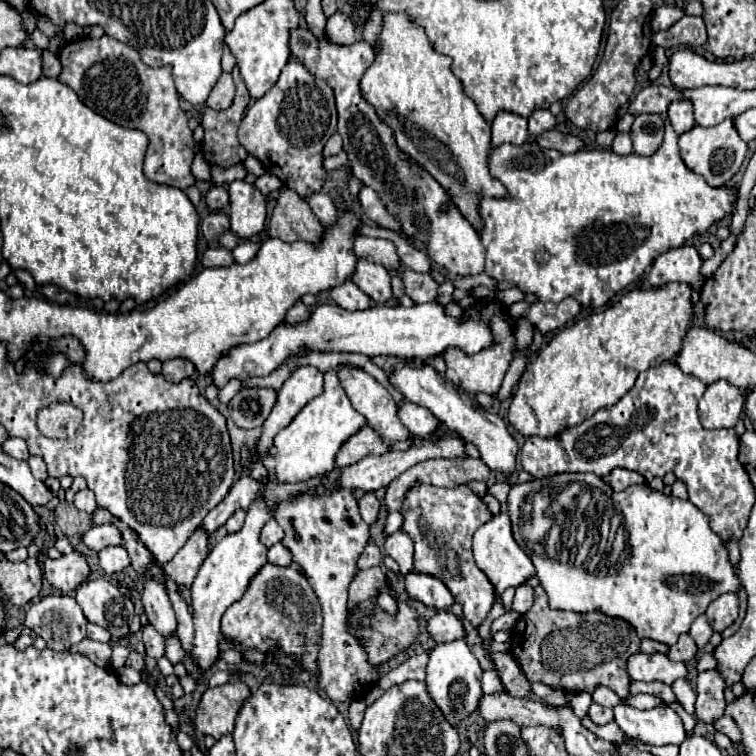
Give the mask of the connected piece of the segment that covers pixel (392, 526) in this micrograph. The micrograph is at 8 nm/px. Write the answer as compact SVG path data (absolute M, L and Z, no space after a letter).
M390 512L386 518L386 526L384 526L384 534L390 536L394 532L398 532L402 526L402 514L400 512Z

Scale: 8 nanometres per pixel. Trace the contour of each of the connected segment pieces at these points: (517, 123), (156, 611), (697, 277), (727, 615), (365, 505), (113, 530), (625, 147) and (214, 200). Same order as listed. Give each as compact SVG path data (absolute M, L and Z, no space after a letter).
M500 110L496 118L490 122L490 126L492 126L492 146L500 146L504 142L524 144L528 138L528 120L506 110Z
M146 576L142 590L142 604L148 616L148 622L162 634L170 634L176 630L176 616L172 604L168 600L168 592L160 580L154 576Z
M682 246L662 252L648 274L648 282L652 286L662 286L668 282L688 282L696 292L702 288L702 274L700 274L702 258L698 256L696 248Z
M728 592L728 594L722 594L720 598L716 598L708 610L706 610L706 616L710 620L710 626L716 630L716 632L722 632L726 630L728 626L732 626L736 620L738 620L738 608L740 608L740 598L738 594L734 592Z
M366 492L358 500L358 506L360 506L360 516L364 518L364 522L366 524L374 524L376 516L378 516L378 510L380 510L380 502L376 500L376 496L372 492Z
M114 524L94 526L92 530L88 530L88 534L82 536L82 542L96 552L100 552L106 546L124 546L124 538Z
M616 132L616 138L614 138L610 150L612 150L614 154L618 154L618 156L628 156L628 154L632 154L634 148L632 148L632 138L630 138L630 134L628 134L628 132Z
M212 186L206 194L206 204L210 210L222 210L229 203L229 193L223 186Z

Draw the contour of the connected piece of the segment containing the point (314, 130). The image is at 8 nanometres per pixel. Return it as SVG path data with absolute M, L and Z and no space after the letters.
M292 58L272 90L248 108L238 138L246 152L262 162L266 172L278 176L284 186L296 194L310 196L324 184L326 170L322 168L322 148L336 130L336 120L338 114L332 88L324 80L312 76L302 62Z

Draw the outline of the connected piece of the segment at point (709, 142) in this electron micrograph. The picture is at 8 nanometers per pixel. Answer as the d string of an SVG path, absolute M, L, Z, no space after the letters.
M724 120L716 126L694 126L690 132L684 132L680 136L680 154L684 164L696 172L702 174L706 178L706 182L714 188L724 186L728 180L732 180L732 176L740 170L742 160L746 156L746 144L740 140L740 136L736 134L736 128L732 124L732 120Z

